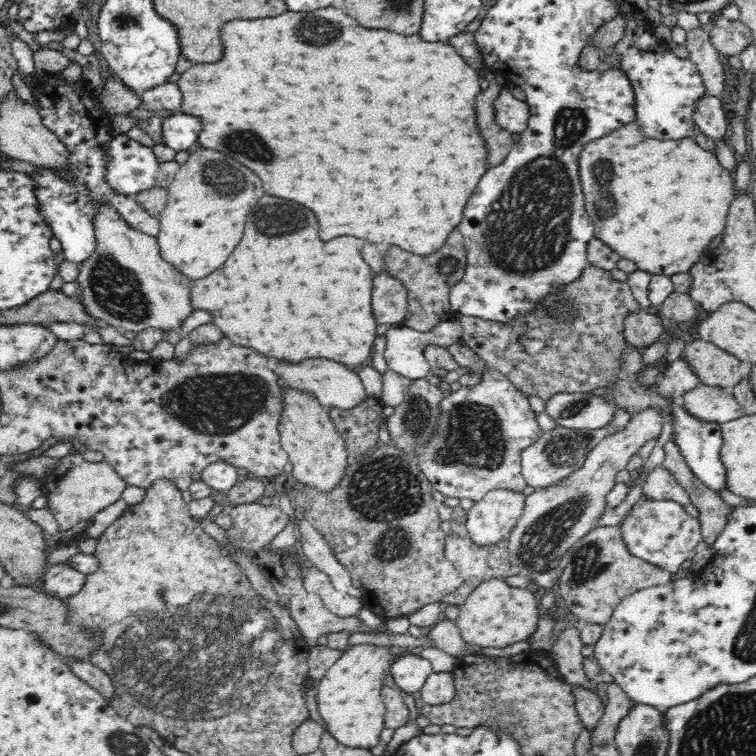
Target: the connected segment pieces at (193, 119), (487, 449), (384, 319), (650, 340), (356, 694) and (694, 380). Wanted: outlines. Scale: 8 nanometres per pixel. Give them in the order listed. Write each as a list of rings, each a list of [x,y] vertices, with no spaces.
[[[178,110],[163,117],[162,144],[176,152],[194,146],[198,142],[200,132],[202,132],[202,122],[196,115]]]
[[[490,367],[485,369],[481,374],[482,376],[479,384],[456,390],[452,392],[449,397],[442,399],[440,419],[438,419],[438,428],[436,428],[436,432],[430,436],[430,440],[428,440],[428,444],[426,444],[424,448],[420,448],[420,450],[416,450],[416,452],[407,453],[408,457],[414,457],[414,459],[418,461],[418,467],[420,467],[422,473],[428,477],[432,488],[434,488],[434,490],[438,490],[438,492],[442,493],[445,497],[448,496],[448,498],[469,498],[474,502],[478,502],[486,493],[489,493],[491,490],[506,489],[521,492],[522,489],[527,485],[526,479],[524,479],[521,473],[522,451],[527,446],[530,446],[533,442],[536,442],[536,440],[538,440],[543,433],[538,421],[536,421],[537,414],[532,411],[532,406],[528,401],[528,397],[526,397],[523,392],[520,392],[514,386],[513,382],[510,382],[500,371],[491,369]]]
[[[389,272],[374,276],[372,308],[379,324],[401,325],[407,314],[407,289],[402,280],[393,278]]]
[[[647,310],[631,313],[623,326],[628,345],[640,351],[659,342],[663,330],[662,317],[656,311]]]
[[[360,643],[347,647],[316,687],[317,709],[326,722],[325,732],[348,747],[370,750],[380,743],[386,713],[381,690],[384,678],[397,657],[397,652],[389,647]]]
[[[680,356],[679,359],[668,363],[663,372],[663,378],[658,382],[656,392],[669,398],[678,398],[700,384],[698,375],[690,367],[690,363]]]

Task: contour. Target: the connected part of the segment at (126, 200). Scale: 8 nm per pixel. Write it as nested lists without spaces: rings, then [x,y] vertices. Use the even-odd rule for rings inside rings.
[[[116,193],[108,203],[118,209],[122,219],[146,234],[154,235],[159,233],[159,220],[157,217],[148,214],[140,203],[136,200],[135,195],[125,195]]]

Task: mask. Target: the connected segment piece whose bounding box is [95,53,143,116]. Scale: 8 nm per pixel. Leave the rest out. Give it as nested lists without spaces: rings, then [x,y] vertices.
[[[102,53],[95,54],[98,59],[103,88],[101,94],[97,96],[99,106],[111,115],[129,113],[142,106],[140,93],[127,87],[122,81],[114,78],[114,73],[110,70],[108,61],[104,59]]]

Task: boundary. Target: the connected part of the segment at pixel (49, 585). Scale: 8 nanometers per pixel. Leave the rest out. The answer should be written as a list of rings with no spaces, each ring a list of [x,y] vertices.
[[[68,561],[50,565],[43,576],[42,590],[48,595],[67,601],[85,583],[87,574],[72,567]]]

